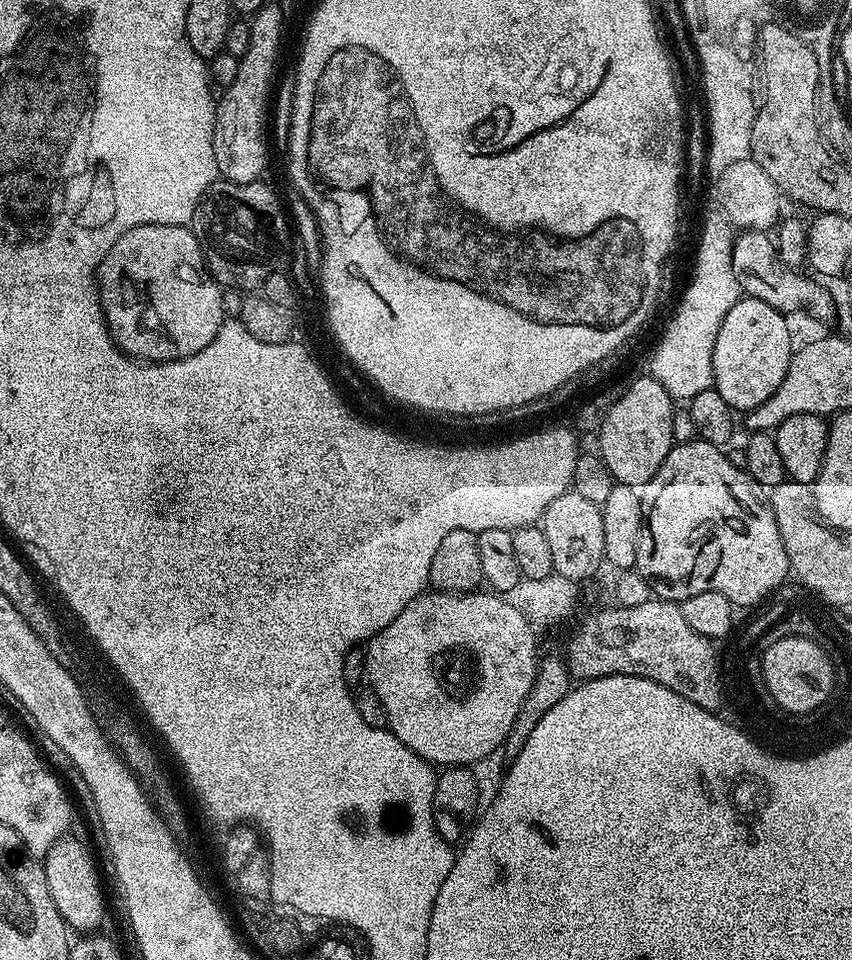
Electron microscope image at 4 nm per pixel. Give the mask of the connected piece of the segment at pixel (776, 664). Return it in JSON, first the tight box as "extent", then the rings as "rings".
{"extent":[761,636,832,713],"rings":[[[801,636],[782,638],[774,646],[764,648],[761,660],[761,674],[772,700],[783,711],[804,713],[811,704],[823,702],[828,696],[828,687],[832,685],[832,672],[828,672],[828,660],[818,655]]]}

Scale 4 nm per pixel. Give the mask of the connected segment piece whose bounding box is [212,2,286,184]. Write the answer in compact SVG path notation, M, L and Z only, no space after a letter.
M265 3L250 20L250 46L246 46L246 54L239 56L240 65L234 82L225 88L224 96L216 105L216 129L212 135L214 158L217 173L225 181L236 184L248 184L259 181L264 175L264 167L268 164L268 132L264 123L268 120L268 99L272 96L272 79L276 76L276 63L280 60L280 42L285 39L283 24L286 15L278 5Z

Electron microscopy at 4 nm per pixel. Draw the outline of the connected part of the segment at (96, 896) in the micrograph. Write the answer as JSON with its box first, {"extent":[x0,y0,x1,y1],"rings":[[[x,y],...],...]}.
{"extent":[42,838,104,934],"rings":[[[65,838],[42,858],[46,886],[50,886],[50,898],[58,906],[64,923],[69,929],[80,931],[80,934],[92,934],[104,920],[104,892],[100,889],[100,876],[96,873],[96,860],[92,852],[80,840]]]}

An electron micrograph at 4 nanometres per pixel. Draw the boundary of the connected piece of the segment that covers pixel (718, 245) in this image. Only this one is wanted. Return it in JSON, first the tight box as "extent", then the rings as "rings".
{"extent":[655,210,742,402],"rings":[[[715,210],[702,220],[704,227],[704,244],[700,244],[700,257],[696,267],[696,284],[688,291],[688,300],[676,316],[676,324],[668,328],[664,344],[655,351],[656,376],[672,388],[673,401],[687,402],[694,394],[713,387],[712,371],[714,370],[714,338],[722,326],[722,318],[742,299],[742,289],[738,278],[734,278],[732,269],[732,241],[734,230],[723,211]]]}

